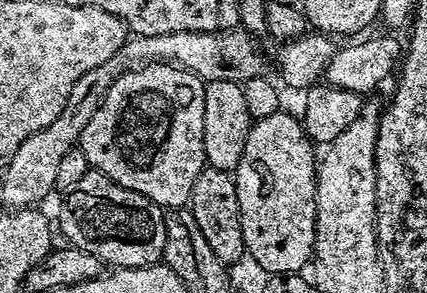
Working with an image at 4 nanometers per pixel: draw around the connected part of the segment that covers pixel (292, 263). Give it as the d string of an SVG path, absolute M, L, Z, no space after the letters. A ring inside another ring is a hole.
M281 110L270 114L270 118L262 118L261 120L253 123L252 129L248 131L248 137L246 138L246 146L242 150L242 158L240 159L240 165L236 167L234 173L234 179L237 186L238 194L238 206L241 210L241 230L242 238L244 239L244 247L247 255L251 257L255 264L258 266L264 266L266 270L271 273L279 274L296 274L301 270L300 268L309 267L310 261L314 256L314 249L316 247L316 166L318 163L317 153L314 151L314 145L309 140L308 135L304 132L304 125L299 119L296 120L291 116L287 110Z

